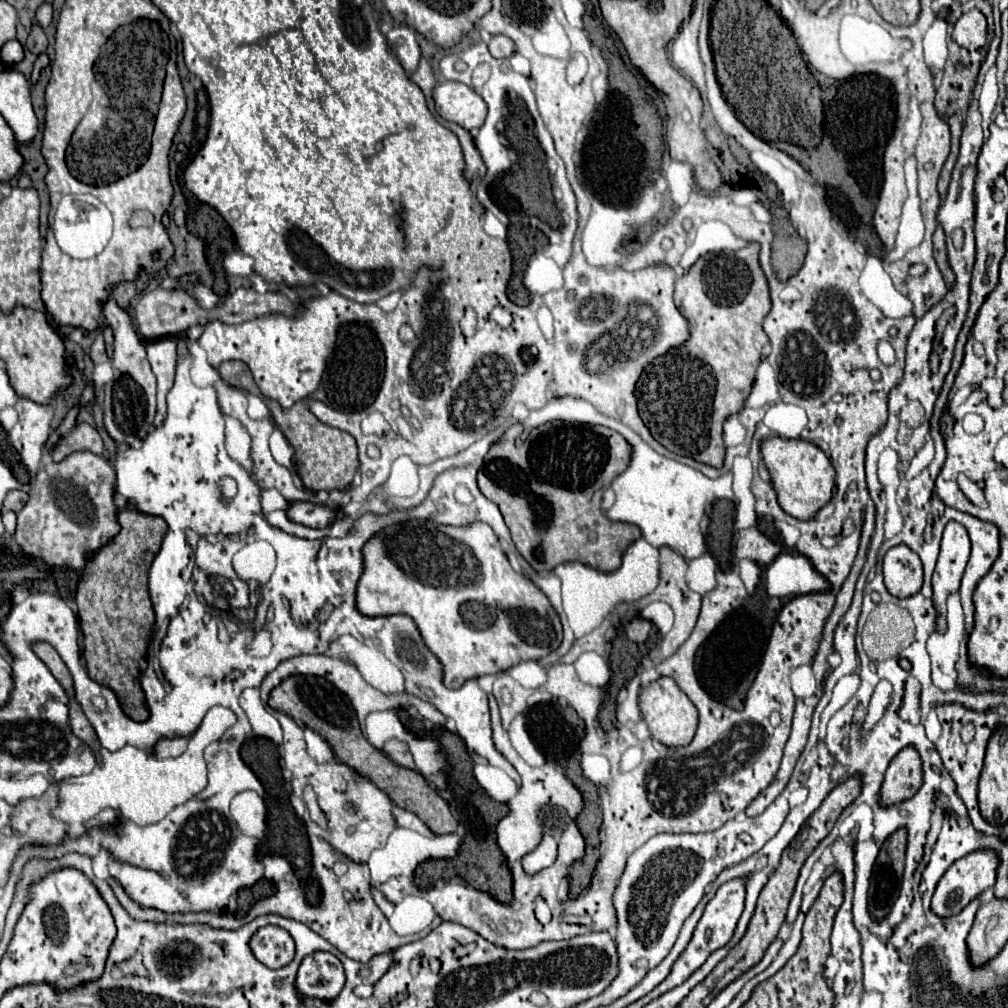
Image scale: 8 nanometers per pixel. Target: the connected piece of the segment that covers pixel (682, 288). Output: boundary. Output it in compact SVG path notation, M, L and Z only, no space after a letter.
M752 242L738 252L718 252L702 256L678 282L674 300L684 318L690 322L690 340L676 354L656 358L640 376L636 396L640 404L640 416L652 436L670 452L690 456L696 462L722 468L726 448L722 442L722 424L728 416L738 414L750 394L754 374L764 358L764 348L770 344L762 322L772 308L768 280L758 262L760 244Z

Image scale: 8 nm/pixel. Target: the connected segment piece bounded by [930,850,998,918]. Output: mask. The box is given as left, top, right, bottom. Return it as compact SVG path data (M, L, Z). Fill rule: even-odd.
M992 850L972 852L972 854L956 860L946 870L946 874L940 878L940 882L936 886L936 892L934 892L932 904L930 904L932 912L936 916L940 916L940 918L948 918L948 916L960 914L982 890L994 886L994 882L996 882L996 866L998 866L998 858L996 858L996 852L992 852Z

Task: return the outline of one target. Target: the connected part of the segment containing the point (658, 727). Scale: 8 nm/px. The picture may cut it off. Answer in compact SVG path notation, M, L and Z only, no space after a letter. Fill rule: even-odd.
M662 676L650 686L642 688L640 710L644 714L652 738L656 738L658 742L666 746L688 746L692 742L692 736L696 734L698 728L698 708L688 700L688 696L680 690L680 686L672 678Z

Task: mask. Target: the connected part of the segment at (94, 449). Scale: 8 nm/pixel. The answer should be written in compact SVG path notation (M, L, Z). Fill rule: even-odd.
M78 424L70 434L66 434L58 442L58 446L54 448L52 460L60 462L66 456L70 456L74 452L82 452L82 450L90 450L96 456L104 454L104 444L102 444L100 434L92 426L88 426L88 424Z

